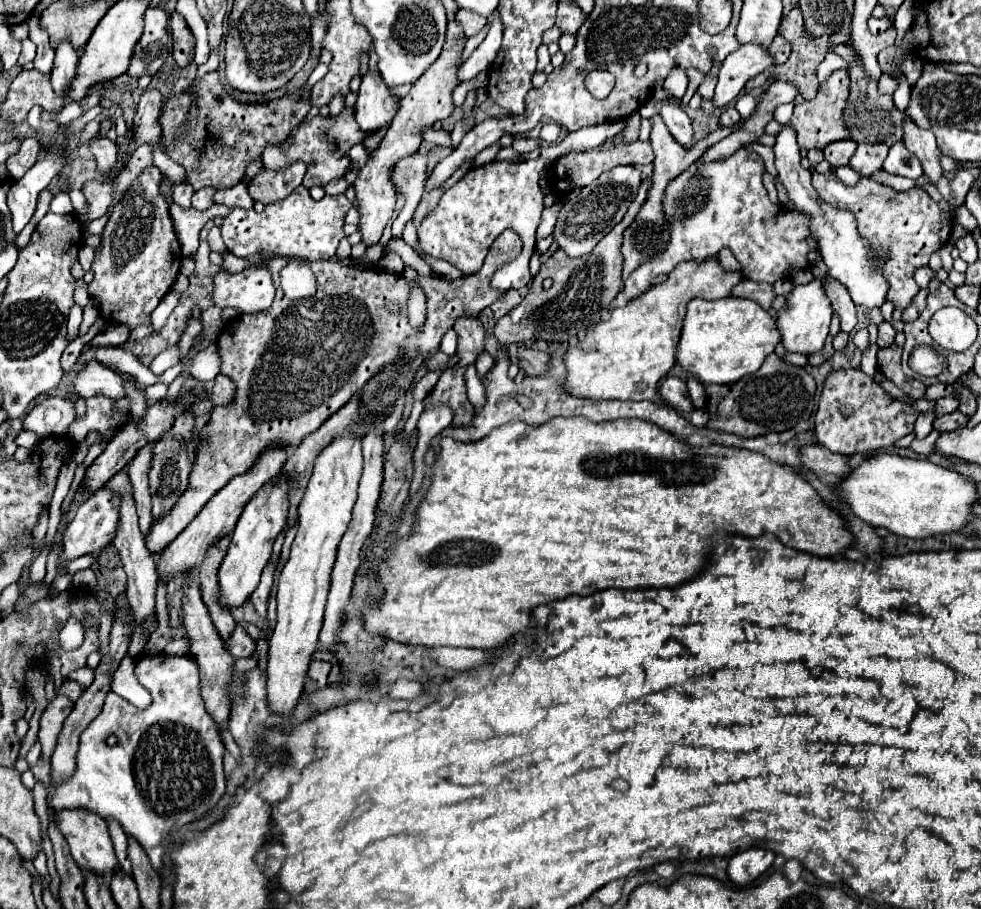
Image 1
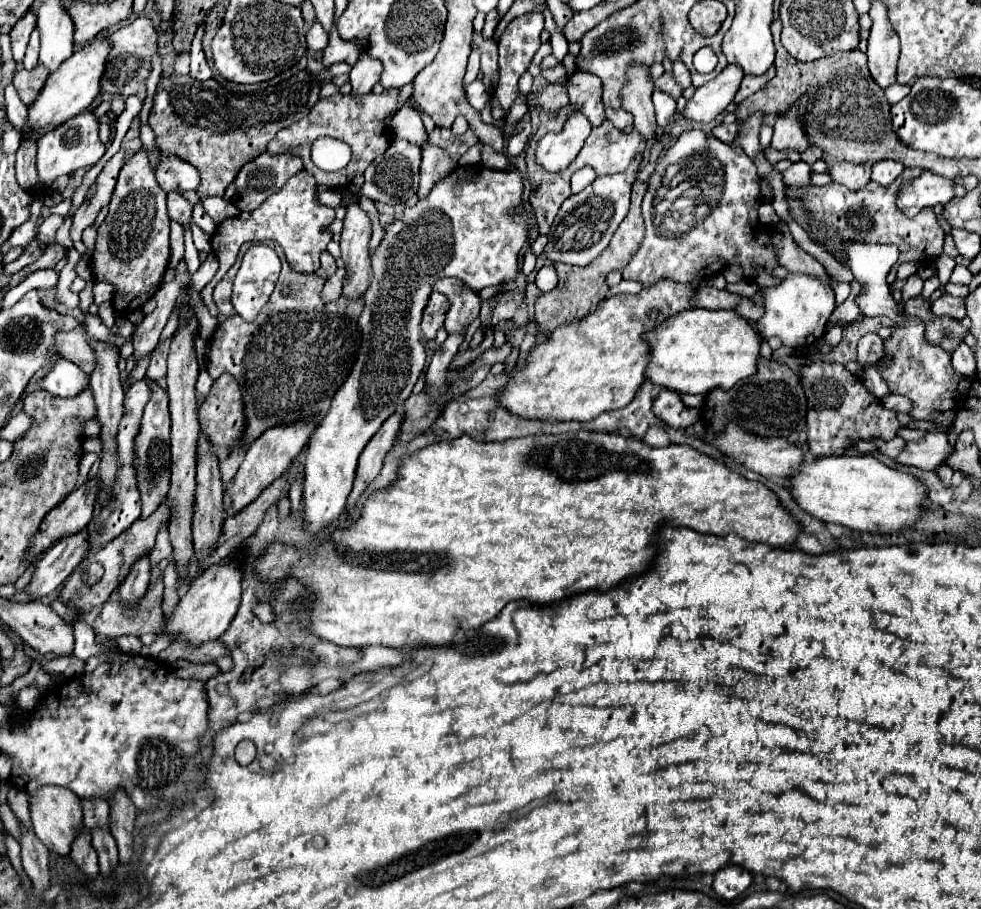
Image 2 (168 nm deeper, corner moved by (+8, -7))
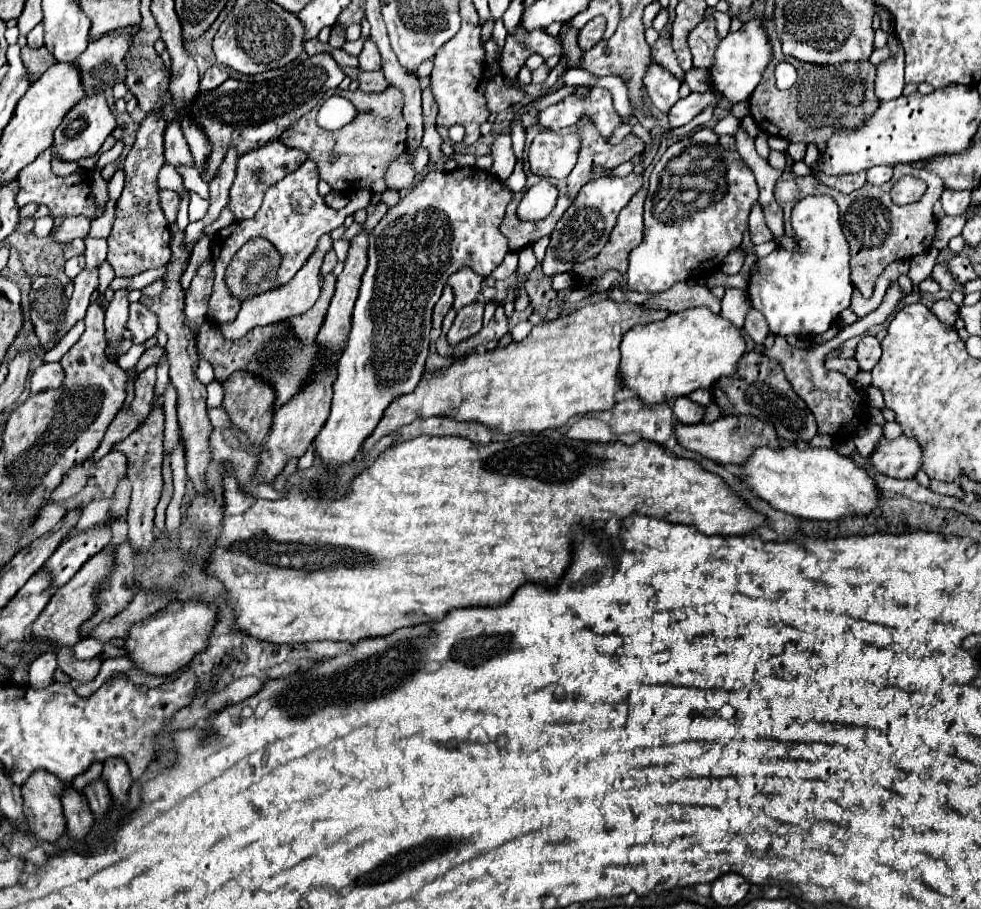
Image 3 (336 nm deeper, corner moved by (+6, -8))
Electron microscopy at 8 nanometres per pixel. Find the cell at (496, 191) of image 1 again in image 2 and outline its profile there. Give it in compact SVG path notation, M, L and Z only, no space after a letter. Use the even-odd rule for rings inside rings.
M480 163L456 167L446 179L434 185L426 199L420 199L414 207L404 209L402 219L386 227L386 237L372 257L374 275L364 295L366 307L358 321L362 329L362 347L358 359L352 367L352 373L348 375L348 381L344 381L344 385L336 391L330 411L322 417L318 429L312 433L304 461L304 529L310 535L318 535L344 513L362 449L380 429L380 425L392 413L402 409L424 369L426 351L420 335L420 317L432 293L432 285L438 279L456 277L462 279L472 291L480 291L484 287L504 287L518 277L518 253L528 237L528 217L524 211L522 193L524 181L518 169L496 171Z

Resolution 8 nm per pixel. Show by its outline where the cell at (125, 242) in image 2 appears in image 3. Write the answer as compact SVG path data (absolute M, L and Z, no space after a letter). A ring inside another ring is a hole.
M152 110L150 114L146 114L142 126L138 128L136 142L130 148L124 162L126 184L122 196L118 198L116 220L108 236L108 258L106 258L106 262L114 268L116 276L136 276L142 274L144 270L166 266L170 260L170 248L168 248L170 230L162 214L162 208L158 206L158 184L156 184L156 176L164 166L164 154L162 154L164 128L166 120L162 118L160 110Z

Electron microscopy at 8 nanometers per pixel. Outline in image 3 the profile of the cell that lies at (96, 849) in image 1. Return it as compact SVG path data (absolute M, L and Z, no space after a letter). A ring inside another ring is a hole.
M34 770L30 778L22 784L24 812L30 822L32 832L48 842L60 838L66 830L60 794L64 782L46 770Z

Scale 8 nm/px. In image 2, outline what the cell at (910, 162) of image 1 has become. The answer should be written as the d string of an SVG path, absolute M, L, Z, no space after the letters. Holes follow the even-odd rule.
M892 159L876 161L872 167L872 181L880 185L890 185L902 171L904 171L904 165L900 165L898 161L892 161Z

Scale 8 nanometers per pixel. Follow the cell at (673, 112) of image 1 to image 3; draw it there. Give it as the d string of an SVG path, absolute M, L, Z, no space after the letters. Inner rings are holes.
M650 62L648 70L644 74L644 88L646 88L652 104L664 114L668 114L668 110L680 98L678 96L680 84L682 82L674 74L670 74L666 68L662 68L656 62Z

